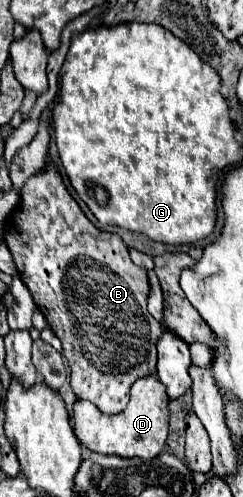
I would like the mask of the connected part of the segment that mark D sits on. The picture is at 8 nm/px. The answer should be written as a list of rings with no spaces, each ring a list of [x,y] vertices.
[[[155,376],[139,378],[131,386],[131,400],[127,408],[119,414],[101,414],[101,410],[93,408],[91,402],[77,400],[75,402],[75,418],[73,428],[81,446],[97,454],[121,456],[121,458],[155,458],[167,444],[169,432],[169,398],[165,398],[165,386],[157,382]]]

